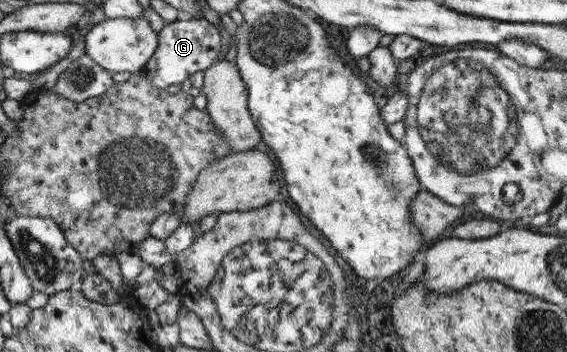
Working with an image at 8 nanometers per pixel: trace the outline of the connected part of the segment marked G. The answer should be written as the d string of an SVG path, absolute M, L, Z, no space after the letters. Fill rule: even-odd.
M203 17L164 24L157 33L157 49L154 49L142 72L157 88L166 89L169 85L183 83L193 73L204 71L214 63L220 49L220 38L216 26L208 23Z

